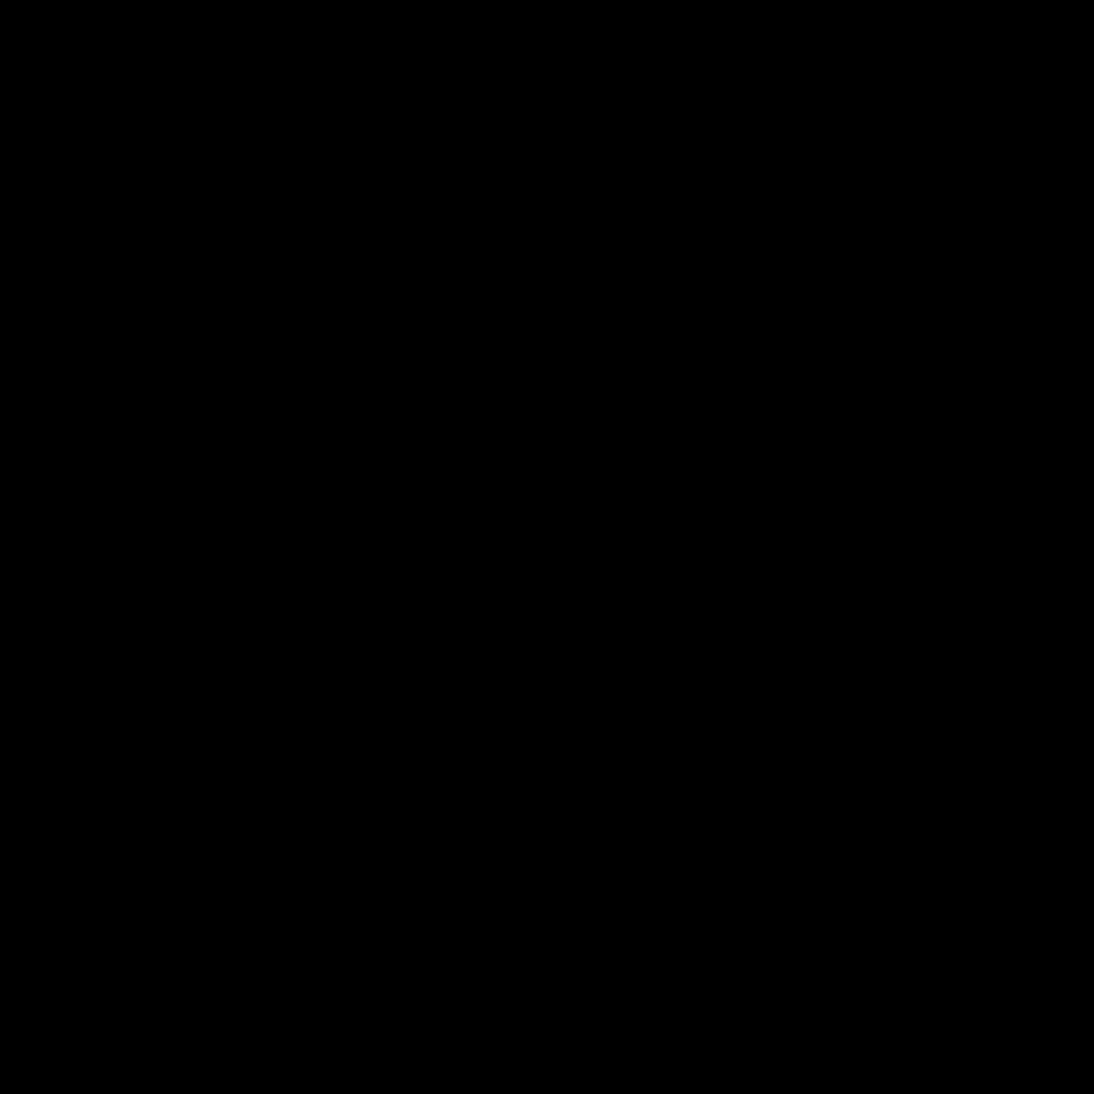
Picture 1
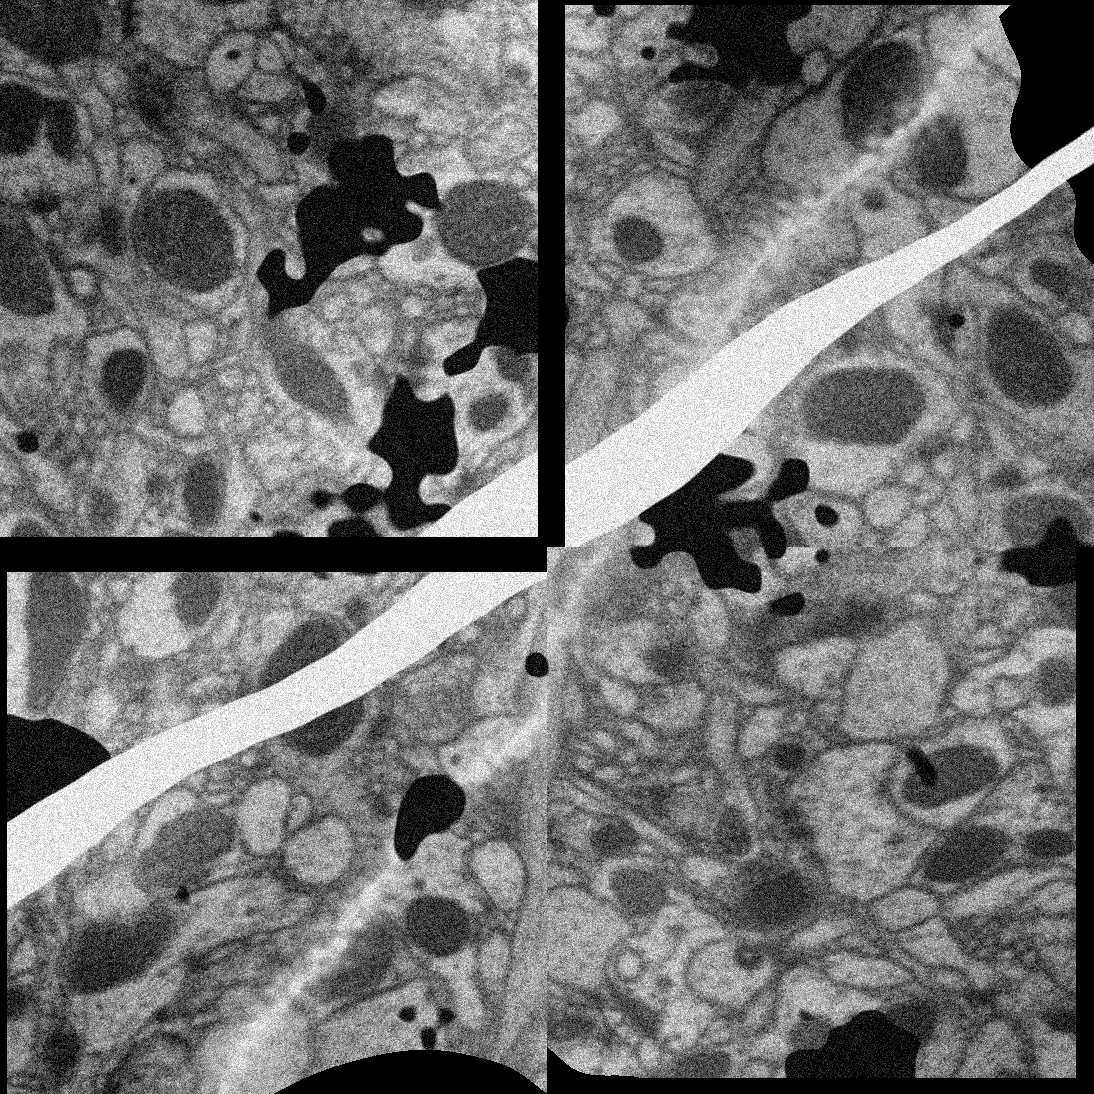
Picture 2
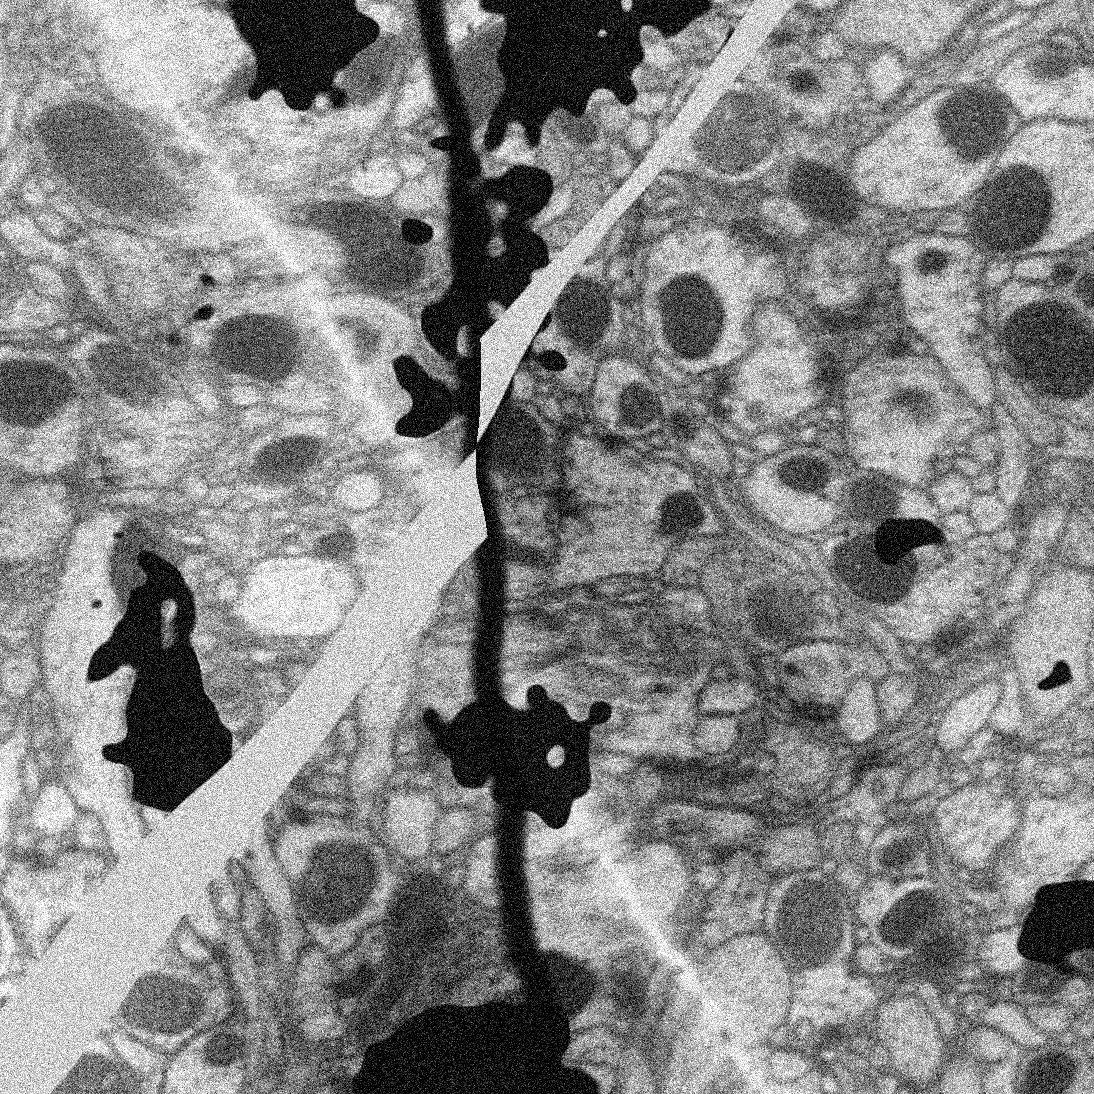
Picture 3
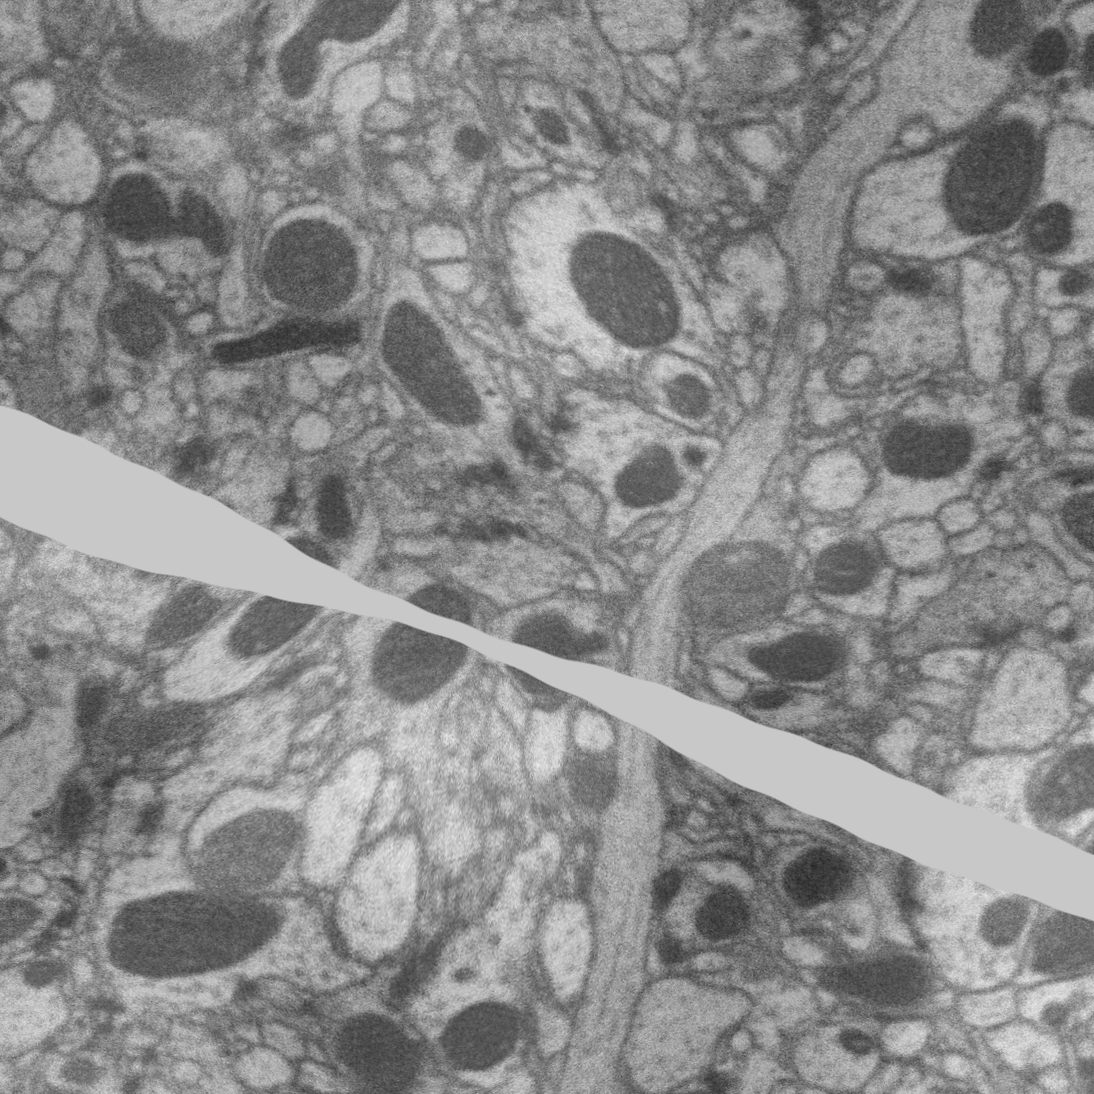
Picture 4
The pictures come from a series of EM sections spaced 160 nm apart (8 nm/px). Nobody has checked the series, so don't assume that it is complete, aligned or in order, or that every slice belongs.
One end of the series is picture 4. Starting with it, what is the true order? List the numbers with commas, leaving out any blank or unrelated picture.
4, 2, 3

